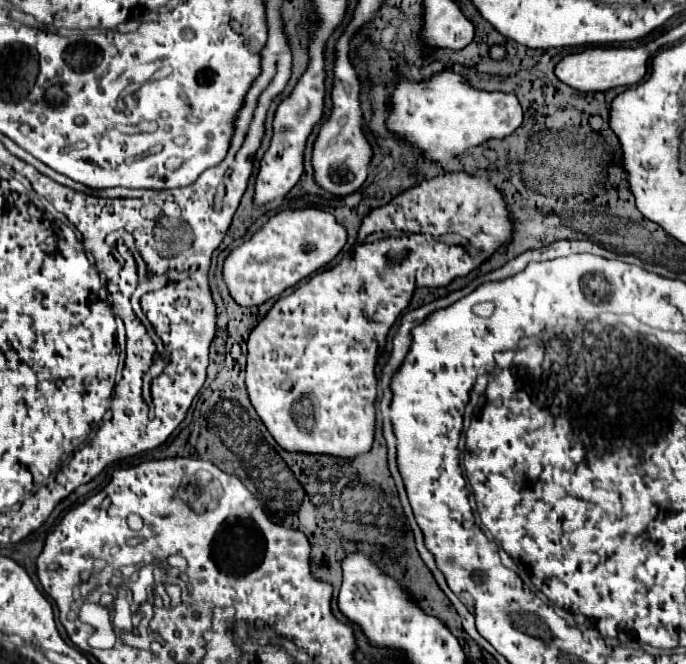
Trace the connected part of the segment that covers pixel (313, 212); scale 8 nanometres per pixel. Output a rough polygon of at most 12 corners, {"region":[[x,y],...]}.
{"region":[[288,207],[222,265],[230,297],[262,305],[326,267],[348,231]]}

